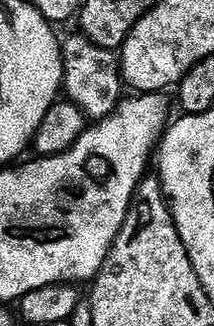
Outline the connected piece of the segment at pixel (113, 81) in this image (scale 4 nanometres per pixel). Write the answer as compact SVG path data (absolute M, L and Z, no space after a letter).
M75 32L62 42L64 52L63 93L67 101L76 105L84 113L85 119L98 123L109 118L120 107L126 94L124 73L120 70L120 56L117 51L107 50L94 44L83 33Z

